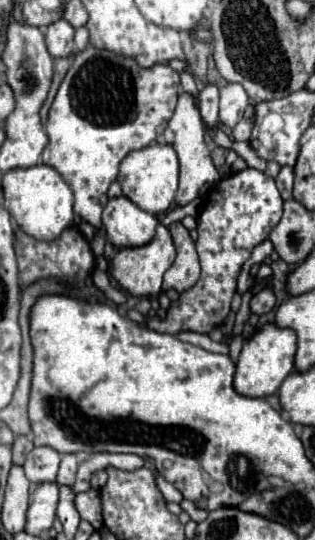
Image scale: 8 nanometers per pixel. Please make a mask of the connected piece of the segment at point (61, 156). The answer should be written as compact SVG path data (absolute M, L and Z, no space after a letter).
M88 45L84 51L80 51L74 57L74 63L68 69L56 93L56 99L50 107L50 115L46 123L46 133L50 141L42 153L42 161L54 167L64 177L64 181L72 187L74 213L78 213L92 227L96 229L102 227L100 213L108 201L108 195L106 195L108 187L118 177L120 161L130 151L152 145L164 133L168 121L174 115L178 89L180 89L180 77L168 65L154 65L144 69L132 57L116 55L116 53L98 49L94 45Z

